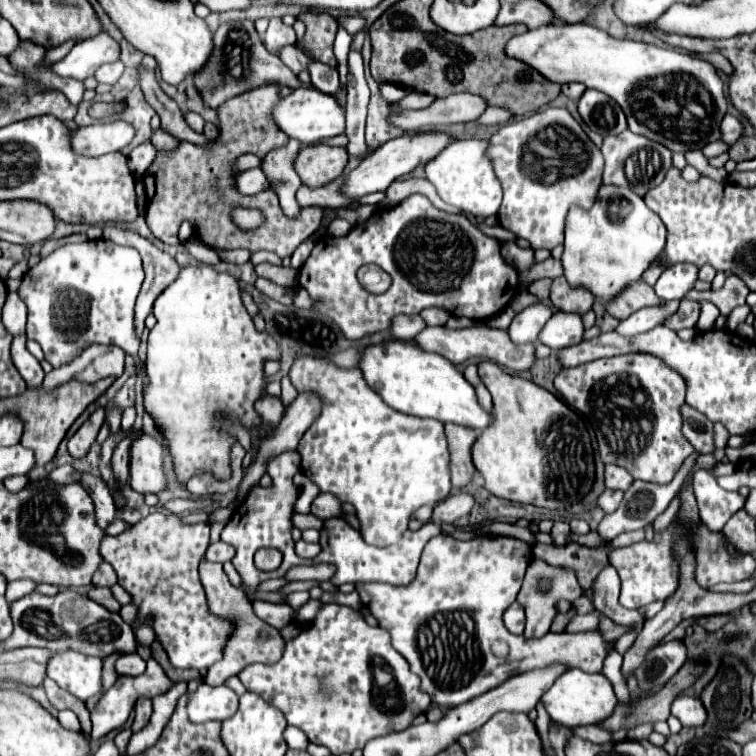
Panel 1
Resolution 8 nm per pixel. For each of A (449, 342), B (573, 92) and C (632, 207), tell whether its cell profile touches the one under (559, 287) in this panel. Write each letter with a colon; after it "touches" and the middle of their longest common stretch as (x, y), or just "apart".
A: apart
B: apart
C: touches (578, 287)

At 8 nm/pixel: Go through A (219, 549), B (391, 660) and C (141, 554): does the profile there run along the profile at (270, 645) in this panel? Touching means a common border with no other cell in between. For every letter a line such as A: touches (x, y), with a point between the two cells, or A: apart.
A: touches (212, 560)
B: touches (265, 663)
C: touches (214, 613)

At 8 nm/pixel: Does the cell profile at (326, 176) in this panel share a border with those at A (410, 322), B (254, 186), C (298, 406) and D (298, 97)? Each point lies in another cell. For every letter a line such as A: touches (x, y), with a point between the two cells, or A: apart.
A: apart
B: apart
C: apart
D: touches (310, 144)

